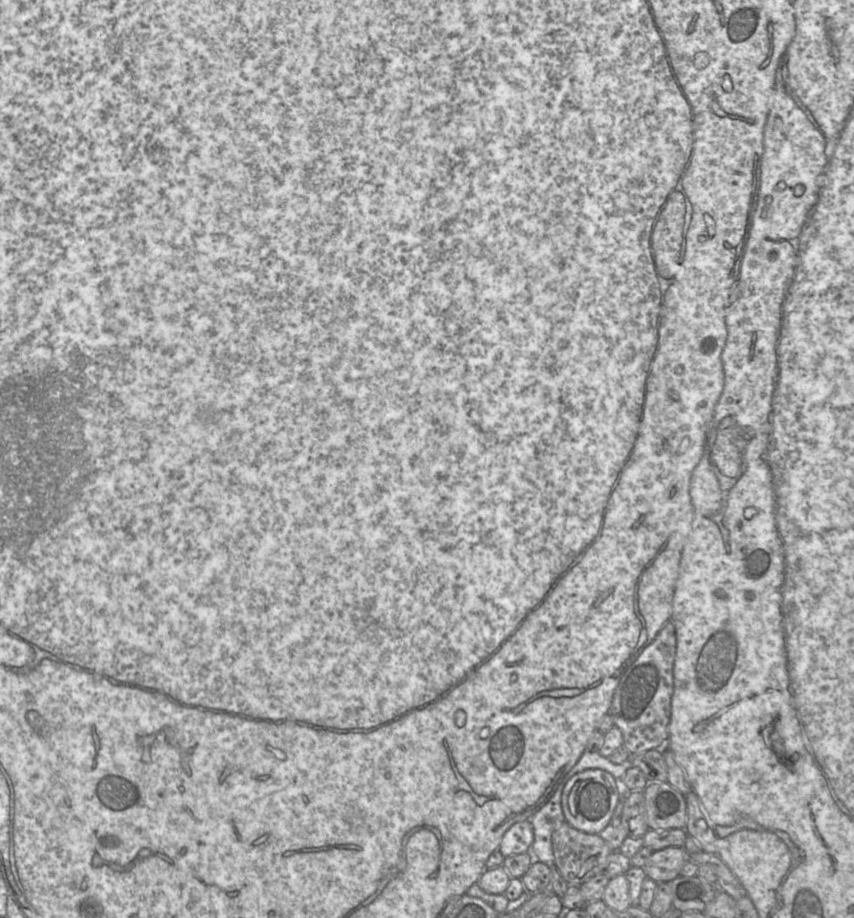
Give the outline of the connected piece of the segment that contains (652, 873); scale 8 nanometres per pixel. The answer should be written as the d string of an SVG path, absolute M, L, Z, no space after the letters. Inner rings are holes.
M669 846L654 851L643 868L647 878L655 882L669 882L680 876L684 864L689 861L689 853L684 847Z

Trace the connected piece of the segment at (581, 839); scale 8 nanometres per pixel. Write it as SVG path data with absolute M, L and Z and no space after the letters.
M566 821L556 825L552 834L554 865L569 886L580 886L604 872L608 856L613 852L599 834L589 834L573 828Z

